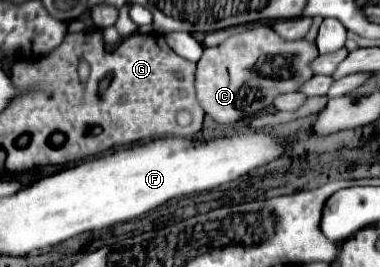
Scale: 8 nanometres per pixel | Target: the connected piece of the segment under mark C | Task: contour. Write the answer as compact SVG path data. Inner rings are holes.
M256 27L246 33L228 37L218 47L204 49L196 69L196 97L202 109L220 125L236 123L242 117L266 109L282 93L296 91L314 73L308 67L318 57L316 45L300 41L284 41L270 27ZM262 57L262 69L258 61Z

